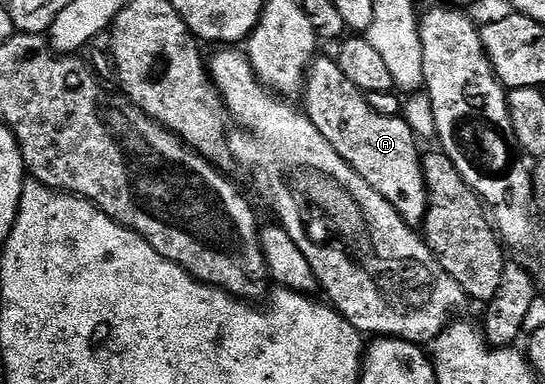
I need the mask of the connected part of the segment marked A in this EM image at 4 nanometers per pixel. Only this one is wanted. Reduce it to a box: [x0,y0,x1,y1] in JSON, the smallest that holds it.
[304,57,428,228]

